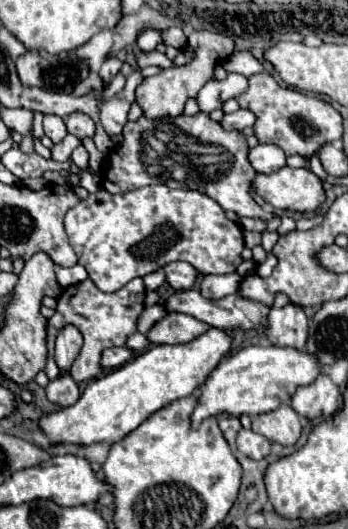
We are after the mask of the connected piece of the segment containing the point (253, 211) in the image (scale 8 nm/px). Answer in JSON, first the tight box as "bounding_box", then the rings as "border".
{"bounding_box":[101,113,273,221],"border":[[[207,113],[161,119],[139,117],[137,121],[127,121],[121,137],[119,147],[107,155],[101,171],[101,185],[109,193],[125,193],[145,185],[167,185],[173,189],[201,191],[225,211],[235,211],[239,217],[259,217],[265,221],[273,217],[249,193],[251,179],[257,171],[247,159],[249,145],[245,137],[239,131],[225,131]]]}

